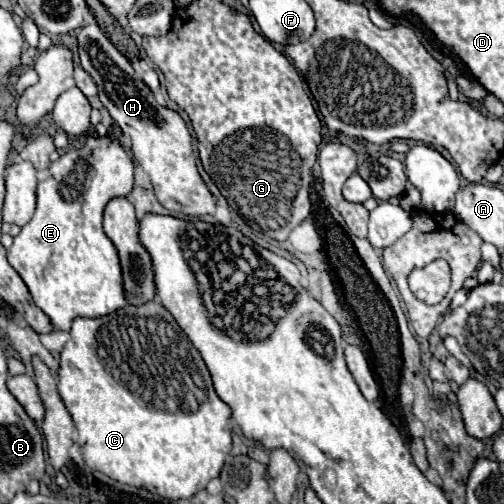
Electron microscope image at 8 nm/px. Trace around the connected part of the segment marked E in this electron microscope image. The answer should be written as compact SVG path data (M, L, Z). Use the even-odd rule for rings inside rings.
M110 132L110 134L106 134L106 136L98 136L98 134L96 134L96 136L88 136L82 148L70 150L70 152L62 154L56 162L52 162L52 164L50 164L50 170L48 170L48 178L42 180L42 182L38 182L36 212L34 212L32 220L30 220L26 226L22 226L20 234L14 236L14 244L12 244L12 248L8 250L8 262L10 262L12 268L20 274L20 278L24 280L24 284L28 286L28 290L30 290L30 294L32 294L32 298L34 298L34 304L50 318L50 322L52 322L52 326L54 326L56 330L68 332L68 330L70 330L70 324L72 324L72 320L74 320L76 316L98 318L98 316L106 316L106 314L110 314L110 312L114 312L114 310L118 310L118 308L122 308L122 306L128 304L128 300L126 300L126 296L124 296L120 258L116 256L116 248L112 248L112 242L108 240L108 236L106 236L104 230L102 230L102 210L104 210L104 206L106 206L108 200L118 198L118 196L126 196L126 194L132 190L132 186L134 186L134 160L132 160L132 154L120 144L120 140L118 140L118 136L116 136L114 132Z

